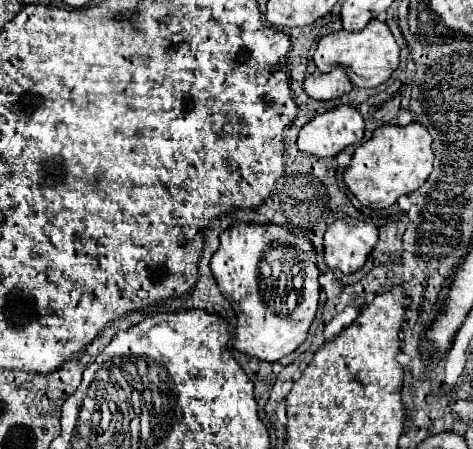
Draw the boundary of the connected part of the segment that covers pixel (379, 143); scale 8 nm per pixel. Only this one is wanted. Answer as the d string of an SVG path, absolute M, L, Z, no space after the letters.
M383 124L373 132L371 140L357 146L351 166L345 170L343 178L347 188L363 206L381 210L395 204L401 194L417 190L429 178L433 170L433 158L433 138L423 124Z

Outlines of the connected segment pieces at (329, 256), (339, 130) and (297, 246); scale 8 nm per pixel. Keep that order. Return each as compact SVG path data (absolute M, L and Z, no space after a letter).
M339 218L325 232L325 262L333 270L341 270L343 274L351 274L359 270L371 250L377 244L377 226L355 220L355 218Z
M341 104L307 122L299 132L297 146L301 152L313 154L317 158L331 158L347 146L361 142L361 138L363 118L359 110Z
M281 224L233 226L219 236L211 270L237 314L235 350L259 360L277 362L305 342L321 294L317 250L307 236L297 236Z

